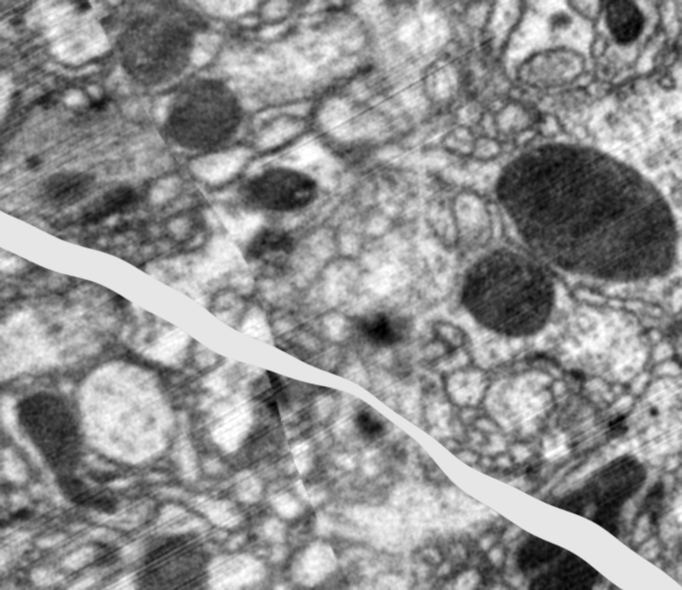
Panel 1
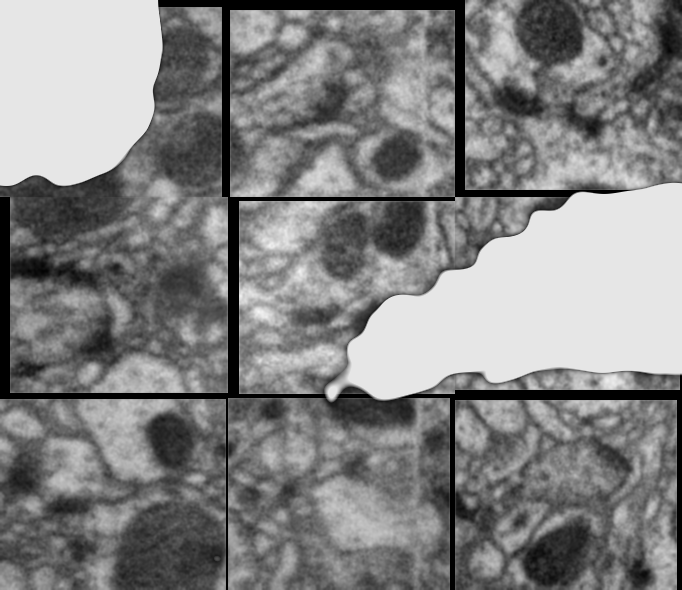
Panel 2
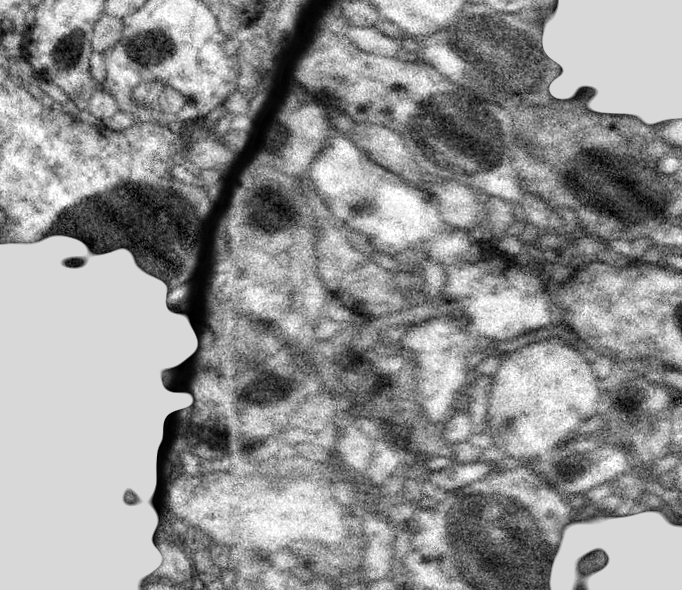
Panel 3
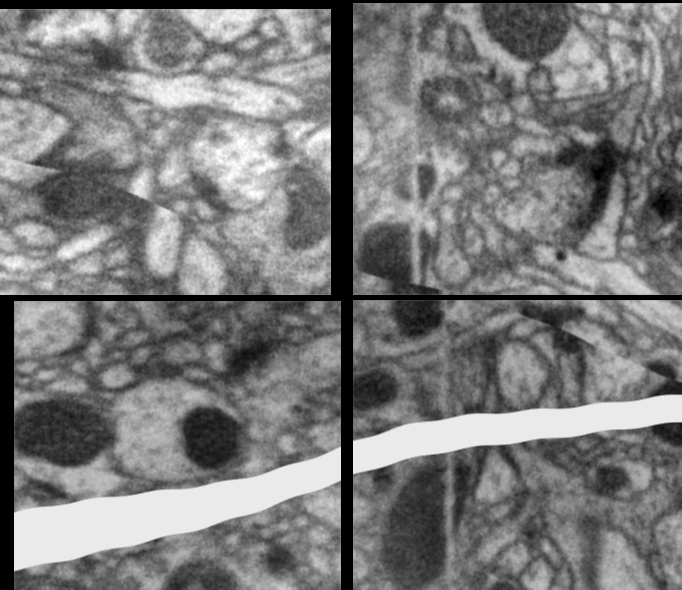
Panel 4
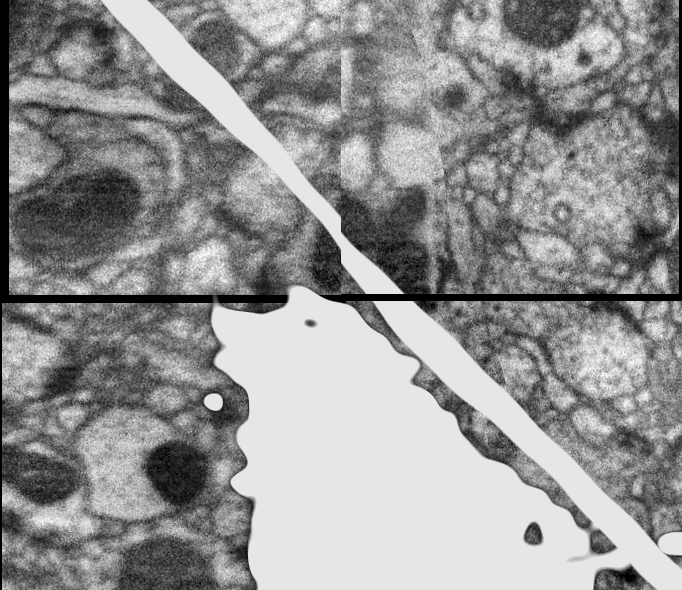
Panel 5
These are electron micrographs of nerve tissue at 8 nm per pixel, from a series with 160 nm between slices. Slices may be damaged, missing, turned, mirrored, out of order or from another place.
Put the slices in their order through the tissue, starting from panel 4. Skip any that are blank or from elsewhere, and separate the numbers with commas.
4, 5, 2, 3, 1

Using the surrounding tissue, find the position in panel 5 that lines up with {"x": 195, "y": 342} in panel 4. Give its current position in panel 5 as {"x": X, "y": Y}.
{"x": 162, "y": 380}

